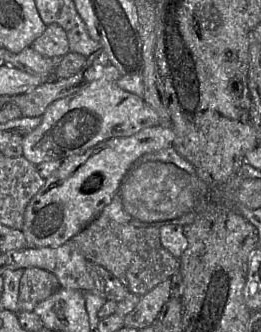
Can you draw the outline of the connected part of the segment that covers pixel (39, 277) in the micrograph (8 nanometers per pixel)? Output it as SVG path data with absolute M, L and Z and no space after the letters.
M38 267L25 268L20 279L18 310L34 312L35 306L60 288L58 278Z

